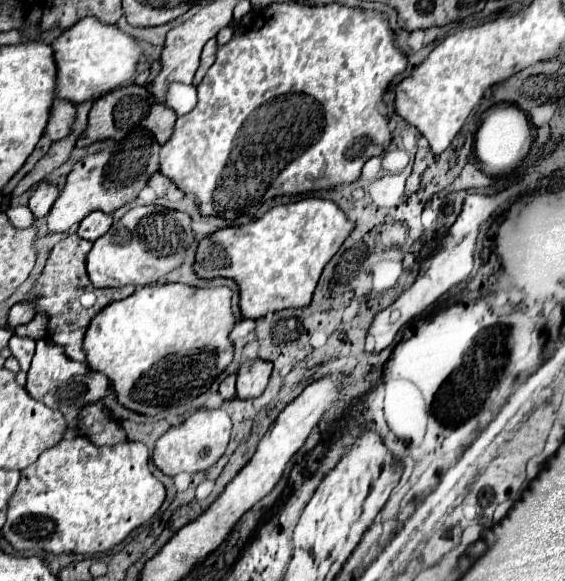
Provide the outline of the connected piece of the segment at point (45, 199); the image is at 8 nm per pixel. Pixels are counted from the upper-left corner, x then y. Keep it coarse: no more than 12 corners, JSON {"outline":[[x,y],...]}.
{"outline":[[40,182],[28,208],[40,220],[58,198],[56,186]]}

